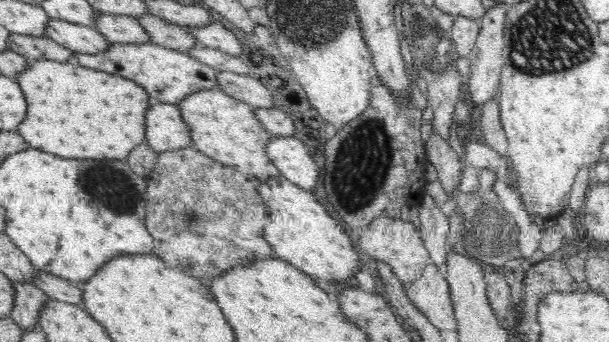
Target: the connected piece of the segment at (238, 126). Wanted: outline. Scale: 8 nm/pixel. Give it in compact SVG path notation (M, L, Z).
M217 88L203 89L188 94L176 106L189 126L191 148L210 156L223 166L238 169L239 173L254 180L282 177L279 169L269 160L266 151L266 144L273 136L257 120L253 108L248 104L229 96L221 88Z

